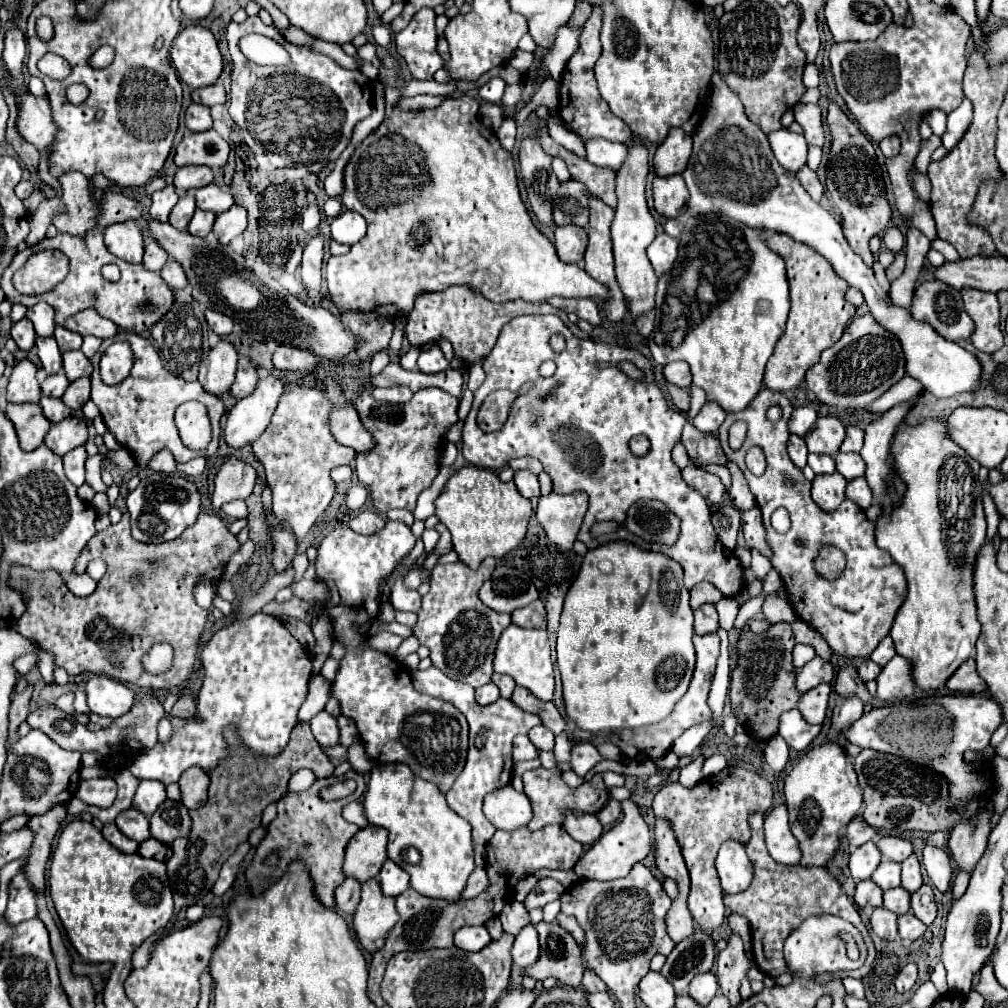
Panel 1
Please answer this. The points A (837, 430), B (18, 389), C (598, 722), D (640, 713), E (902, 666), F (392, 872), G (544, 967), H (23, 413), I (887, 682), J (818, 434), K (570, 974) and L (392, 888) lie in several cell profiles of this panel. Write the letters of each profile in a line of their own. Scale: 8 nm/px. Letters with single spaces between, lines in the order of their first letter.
A J
B
C D
E I
F L
G K
H

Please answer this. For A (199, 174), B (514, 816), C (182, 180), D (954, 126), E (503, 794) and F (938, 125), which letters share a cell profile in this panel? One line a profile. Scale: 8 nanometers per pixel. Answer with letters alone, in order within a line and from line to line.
A C
B E
D
F

